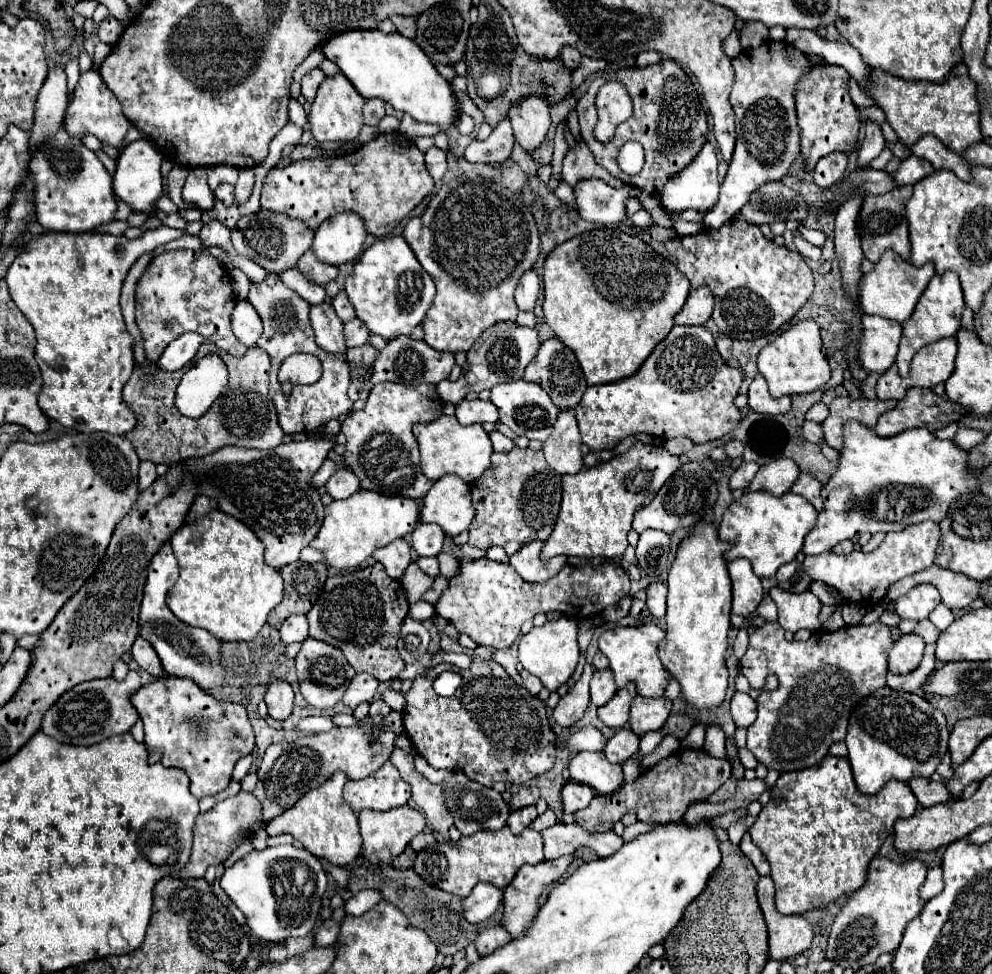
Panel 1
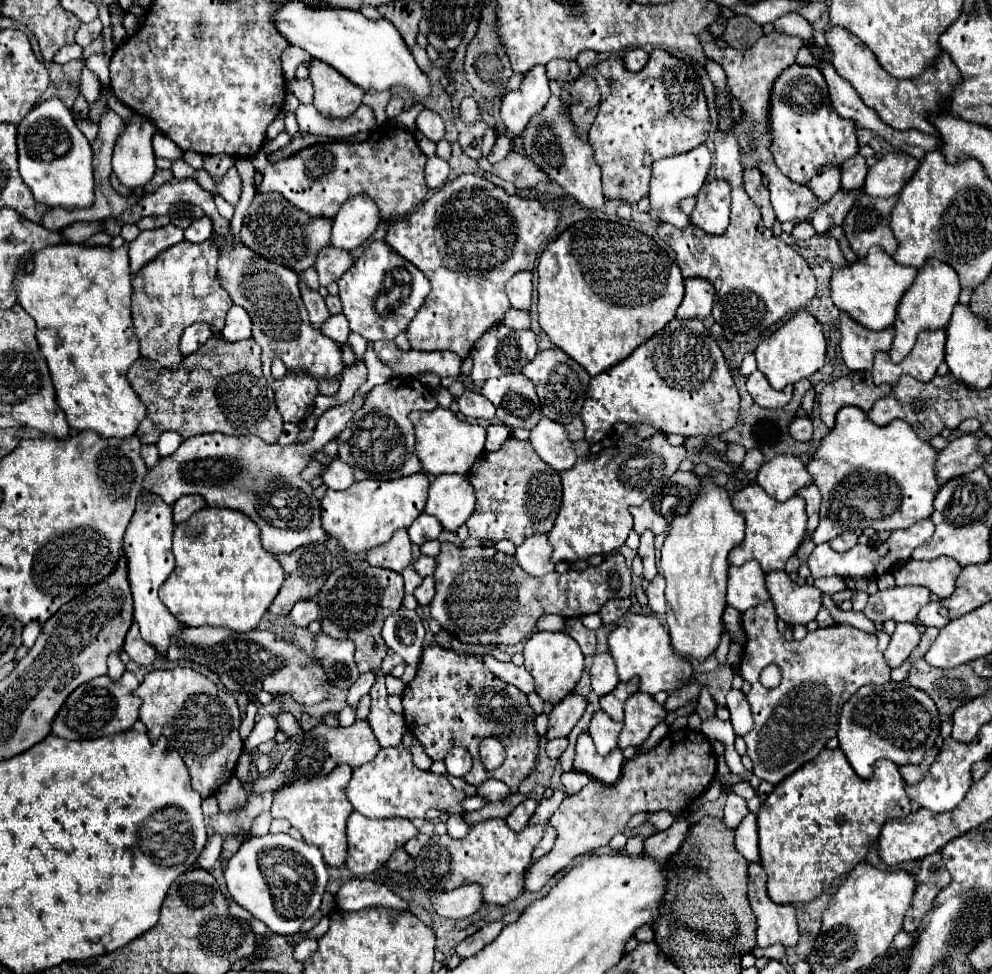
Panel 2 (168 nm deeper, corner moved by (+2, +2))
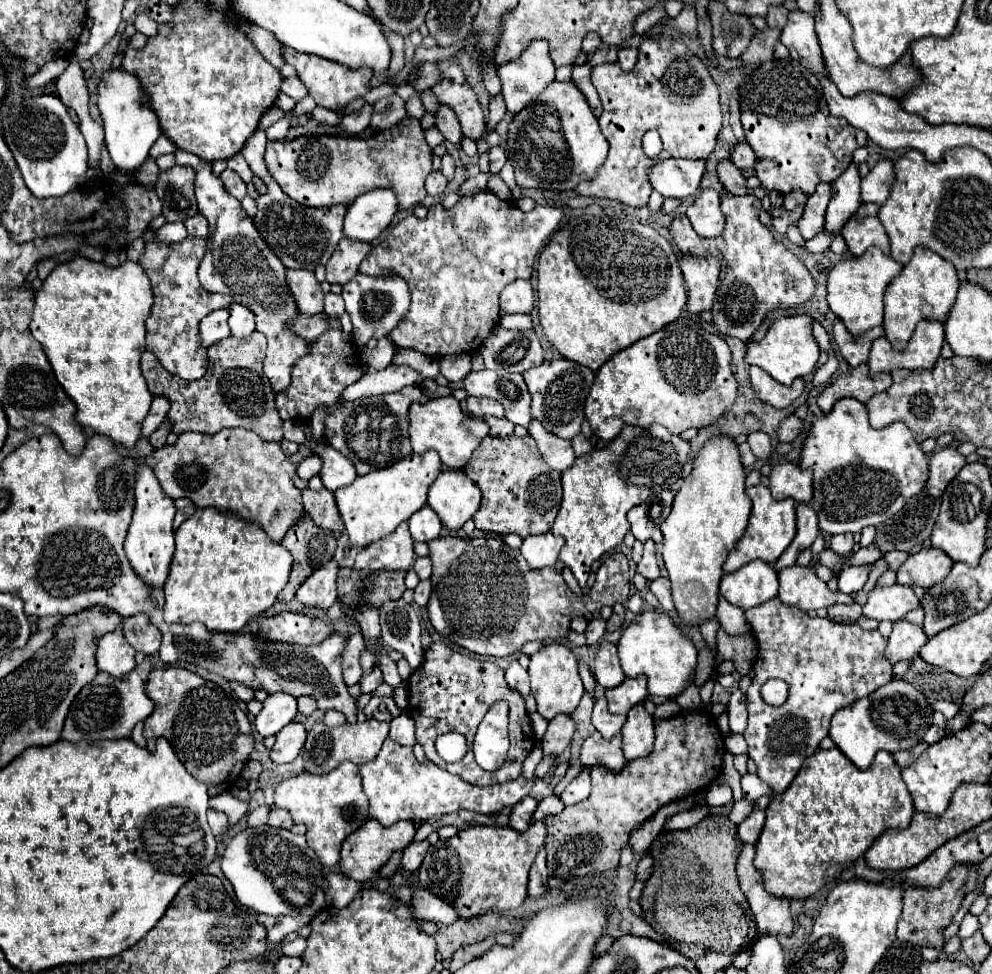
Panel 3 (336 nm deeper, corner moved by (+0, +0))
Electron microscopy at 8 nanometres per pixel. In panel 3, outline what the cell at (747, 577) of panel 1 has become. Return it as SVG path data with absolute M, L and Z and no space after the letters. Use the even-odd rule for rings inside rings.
M751 561L735 573L725 573L721 579L721 595L731 603L745 609L757 607L777 597L775 567L763 561Z

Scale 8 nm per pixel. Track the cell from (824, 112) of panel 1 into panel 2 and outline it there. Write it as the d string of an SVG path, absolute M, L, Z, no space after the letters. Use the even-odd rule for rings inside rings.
M795 63L781 71L769 95L769 129L769 151L777 167L783 175L801 185L807 185L821 167L843 165L859 151L855 123L833 111L825 79L817 67Z

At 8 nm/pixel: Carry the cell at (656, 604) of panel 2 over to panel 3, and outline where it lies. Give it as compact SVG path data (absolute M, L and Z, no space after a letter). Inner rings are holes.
M659 577L655 581L649 583L649 591L659 599L661 607L665 611L671 611L673 609L673 601L671 601L671 581L665 579L665 577Z

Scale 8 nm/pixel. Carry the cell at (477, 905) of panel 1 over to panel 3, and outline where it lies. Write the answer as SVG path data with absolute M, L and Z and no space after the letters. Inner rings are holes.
M417 889L413 893L413 907L415 907L415 917L433 921L433 923L443 923L443 925L453 925L459 919L459 913L451 903L439 899L427 889Z

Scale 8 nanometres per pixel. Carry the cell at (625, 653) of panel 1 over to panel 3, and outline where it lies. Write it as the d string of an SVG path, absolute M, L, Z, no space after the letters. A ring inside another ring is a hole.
M643 611L637 615L633 623L623 631L619 643L619 659L621 667L627 677L645 675L649 679L647 689L649 695L655 697L675 697L677 693L685 691L695 677L697 665L697 649L691 639L687 639L677 625L661 611Z

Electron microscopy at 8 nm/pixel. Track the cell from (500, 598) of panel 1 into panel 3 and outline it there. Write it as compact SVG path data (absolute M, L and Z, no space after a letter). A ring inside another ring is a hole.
M439 537L429 545L429 557L433 561L433 593L427 603L429 621L437 629L439 635L447 637L451 643L457 643L473 653L491 655L491 657L507 657L511 653L521 651L527 641L555 641L563 639L569 631L569 623L573 617L583 617L587 613L597 615L601 607L615 603L625 603L629 599L629 561L623 553L611 553L603 559L597 581L591 591L583 597L577 597L561 573L555 567L541 569L543 573L529 569L523 555L505 545L501 537L477 537L477 539L459 539L459 537Z

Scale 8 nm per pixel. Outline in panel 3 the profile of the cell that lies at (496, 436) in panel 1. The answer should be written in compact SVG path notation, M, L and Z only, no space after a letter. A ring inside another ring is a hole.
M485 417L487 425L489 425L489 435L491 437L507 437L513 433L513 423L507 423L505 417L497 419L497 417Z

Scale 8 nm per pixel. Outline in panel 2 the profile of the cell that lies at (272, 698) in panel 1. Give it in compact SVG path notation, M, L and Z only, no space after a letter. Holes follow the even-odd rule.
M281 711L281 713L277 715L277 721L279 721L279 729L281 729L289 739L293 739L293 737L301 731L301 723L295 721L295 717L293 717L291 713L287 713L287 711Z

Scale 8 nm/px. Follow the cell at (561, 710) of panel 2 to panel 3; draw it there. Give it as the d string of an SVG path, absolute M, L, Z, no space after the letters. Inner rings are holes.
M557 715L555 719L549 721L549 727L547 727L547 733L541 741L543 745L543 753L545 755L551 755L555 753L557 757L565 753L565 749L569 747L569 741L575 733L575 721L571 715Z

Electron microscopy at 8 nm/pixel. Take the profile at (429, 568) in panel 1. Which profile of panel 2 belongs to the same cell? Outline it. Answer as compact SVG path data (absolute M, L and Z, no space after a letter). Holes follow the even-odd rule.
M421 555L415 563L413 563L413 569L421 575L421 577L427 577L435 571L435 559L433 557L427 557L427 555Z

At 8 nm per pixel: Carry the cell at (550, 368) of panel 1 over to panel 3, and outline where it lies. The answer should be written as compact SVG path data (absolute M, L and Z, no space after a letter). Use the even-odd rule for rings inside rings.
M553 359L553 361L543 361L539 367L525 371L523 377L531 393L533 419L539 419L547 431L563 439L573 439L581 429L581 421L585 419L583 417L585 397L595 379L595 373L579 363L567 359Z

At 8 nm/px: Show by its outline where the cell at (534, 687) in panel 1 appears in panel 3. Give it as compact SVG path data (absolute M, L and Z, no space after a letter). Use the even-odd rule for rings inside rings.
M513 661L513 663L505 669L505 681L509 683L511 689L517 689L523 697L531 695L531 689L529 689L529 673L527 673L527 669L523 669L517 661Z

